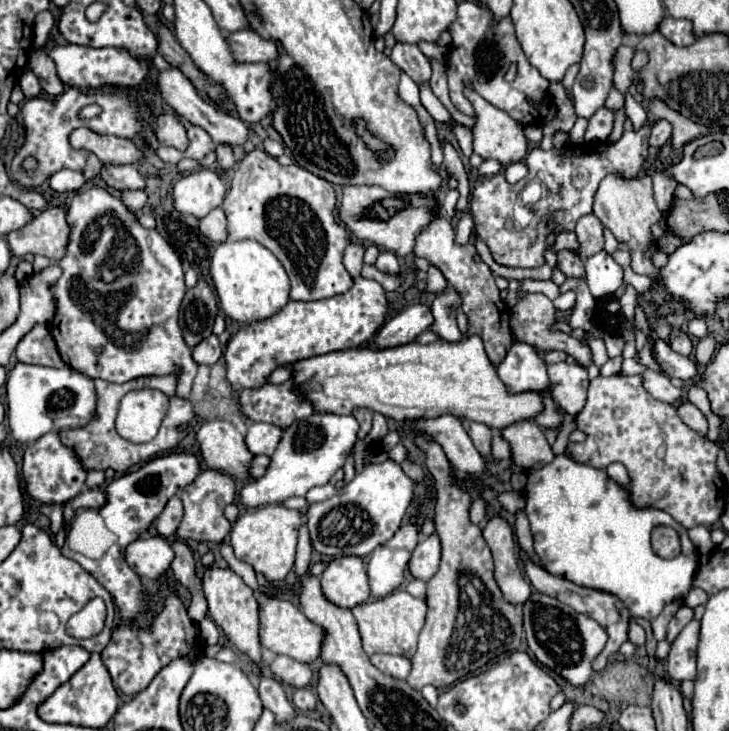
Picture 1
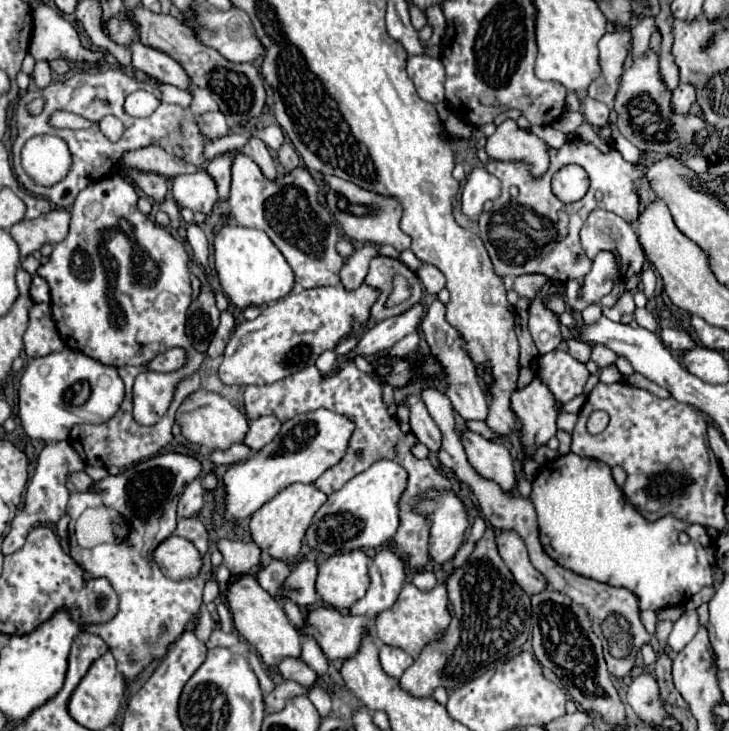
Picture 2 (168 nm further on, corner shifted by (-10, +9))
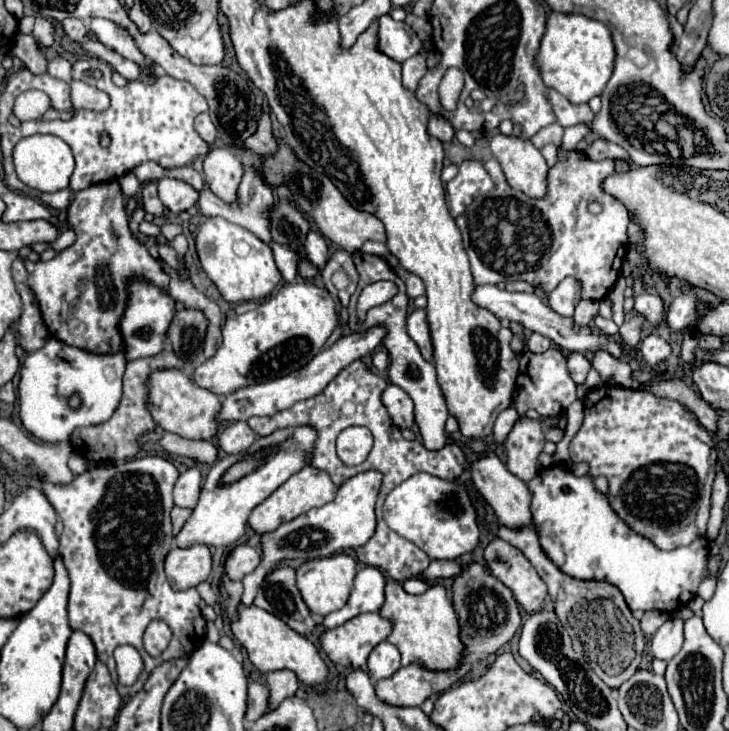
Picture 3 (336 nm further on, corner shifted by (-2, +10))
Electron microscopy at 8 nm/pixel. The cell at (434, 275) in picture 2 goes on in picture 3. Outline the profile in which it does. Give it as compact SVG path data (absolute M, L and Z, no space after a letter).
M396 268L394 272L398 274L398 278L404 280L404 284L406 284L406 294L408 294L410 300L414 300L416 296L422 296L422 294L424 294L424 284L422 284L422 280L420 280L418 276L406 272L404 268Z

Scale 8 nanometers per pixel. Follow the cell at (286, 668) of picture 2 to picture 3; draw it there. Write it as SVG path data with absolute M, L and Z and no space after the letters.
M276 670L266 674L266 686L270 690L268 710L274 710L282 700L294 696L298 690L298 678L290 670Z

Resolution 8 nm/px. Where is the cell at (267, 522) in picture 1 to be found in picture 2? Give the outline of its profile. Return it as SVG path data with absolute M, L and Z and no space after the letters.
M294 483L280 491L276 497L272 497L264 507L260 507L252 517L250 517L250 535L252 541L268 553L272 559L280 561L294 561L302 549L306 529L312 523L312 515L326 503L326 495L318 491L314 485L304 485L304 483Z

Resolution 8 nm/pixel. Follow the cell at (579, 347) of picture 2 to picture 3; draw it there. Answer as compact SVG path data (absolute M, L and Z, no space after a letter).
M574 352L568 356L568 372L576 384L584 384L588 370L590 370L590 362L582 354Z

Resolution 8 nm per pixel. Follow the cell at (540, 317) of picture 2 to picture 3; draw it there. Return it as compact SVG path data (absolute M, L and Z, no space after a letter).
M534 332L534 334L530 334L526 346L528 346L530 352L544 352L544 350L548 350L552 346L552 340L546 338L546 336L542 336L542 334L536 334Z

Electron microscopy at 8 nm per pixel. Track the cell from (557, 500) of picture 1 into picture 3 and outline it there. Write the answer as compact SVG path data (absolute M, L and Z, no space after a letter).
M552 466L538 472L538 476L532 482L528 482L528 488L532 492L532 516L538 528L540 544L546 556L564 574L578 580L604 580L614 584L622 592L630 610L660 610L672 614L678 608L686 606L696 596L698 586L704 580L704 570L708 562L706 538L696 538L692 544L670 552L658 550L652 542L632 532L618 518L618 514L610 508L606 496L594 488L590 476L576 478L568 468L562 466Z

